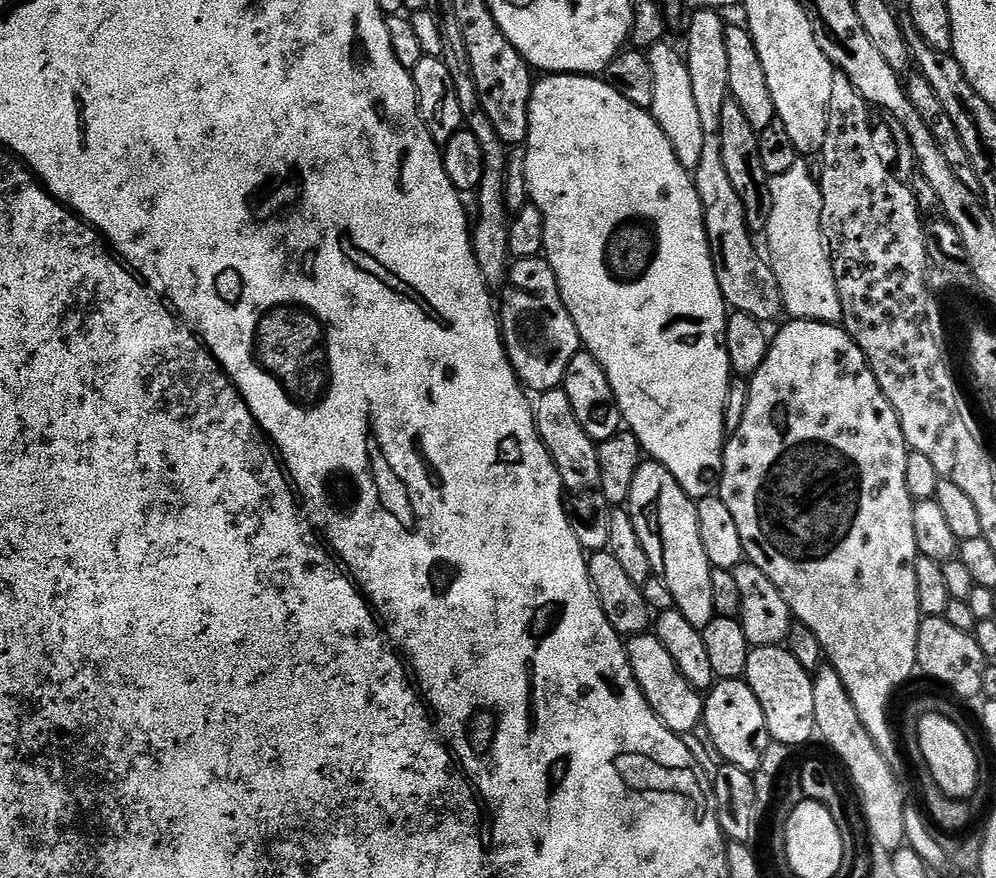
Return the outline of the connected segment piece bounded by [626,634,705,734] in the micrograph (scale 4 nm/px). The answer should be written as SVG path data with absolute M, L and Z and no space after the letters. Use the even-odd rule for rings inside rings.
M655 634L627 637L626 651L634 678L657 718L677 734L691 734L701 727L705 697L682 678L678 666L674 666L674 658L670 658L660 639Z

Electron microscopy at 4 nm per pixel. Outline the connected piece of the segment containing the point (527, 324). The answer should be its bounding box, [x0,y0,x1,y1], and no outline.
[498,256,582,394]

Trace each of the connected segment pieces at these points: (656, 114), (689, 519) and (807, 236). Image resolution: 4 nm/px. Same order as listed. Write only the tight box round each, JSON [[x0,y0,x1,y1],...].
[[647,42,704,170],[626,462,716,630],[766,158,842,325]]

